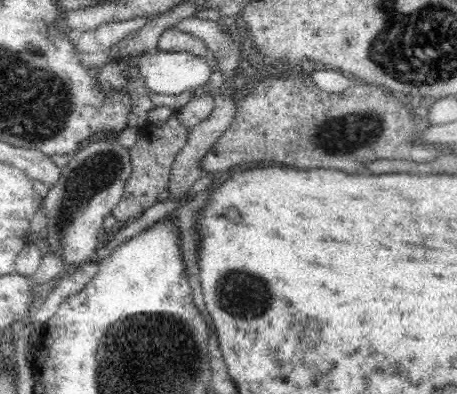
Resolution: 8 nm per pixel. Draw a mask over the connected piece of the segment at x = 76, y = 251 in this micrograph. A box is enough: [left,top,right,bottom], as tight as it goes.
[43,138,133,270]

